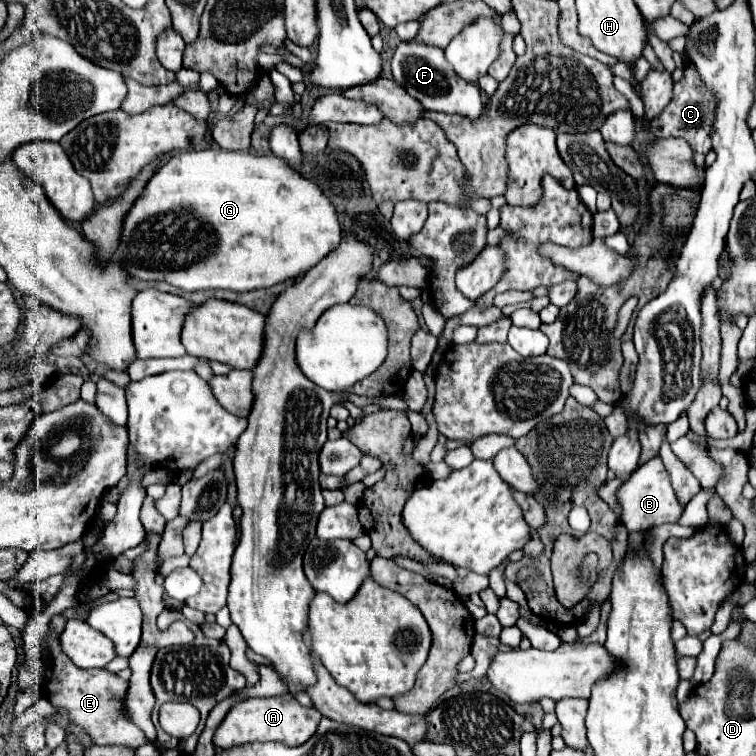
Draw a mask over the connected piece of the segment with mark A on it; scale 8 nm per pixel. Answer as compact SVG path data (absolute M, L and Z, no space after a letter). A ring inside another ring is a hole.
M277 695L277 697L255 697L255 699L245 699L235 703L221 725L217 727L213 735L215 747L229 749L233 745L241 743L253 743L253 741L279 741L287 747L303 745L317 729L321 719L321 713L313 707L301 707L295 697L287 695Z

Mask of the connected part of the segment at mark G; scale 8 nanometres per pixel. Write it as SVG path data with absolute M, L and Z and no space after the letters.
M203 149L203 151L183 151L179 155L173 155L165 165L161 165L155 175L145 185L143 193L137 197L133 207L129 209L129 215L125 215L125 227L121 229L121 239L117 247L117 259L125 273L129 273L135 279L145 281L167 281L169 285L175 285L183 291L201 291L201 289L231 289L231 291L255 291L263 287L273 287L285 279L299 277L307 269L319 263L321 257L329 255L333 247L341 243L341 227L337 221L335 207L329 203L329 199L321 193L321 189L307 181L305 177L289 171L285 163L271 155L255 155L249 151L225 151L225 149Z

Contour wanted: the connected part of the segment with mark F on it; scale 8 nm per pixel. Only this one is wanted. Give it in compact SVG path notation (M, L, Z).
M415 39L403 41L391 59L391 69L395 83L401 83L401 87L405 87L405 91L409 91L409 95L413 95L423 105L423 109L441 111L447 115L465 115L467 119L479 119L483 111L479 87L457 77L453 67L445 61L443 49L417 43Z

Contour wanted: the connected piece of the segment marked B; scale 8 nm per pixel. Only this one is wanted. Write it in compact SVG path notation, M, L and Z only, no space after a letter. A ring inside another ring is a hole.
M653 457L651 461L643 463L617 491L619 503L623 507L620 520L629 533L633 531L647 531L649 527L661 525L661 523L679 523L683 515L683 505L679 503L679 497L675 489L671 487L669 473L665 465L661 463L661 457Z

